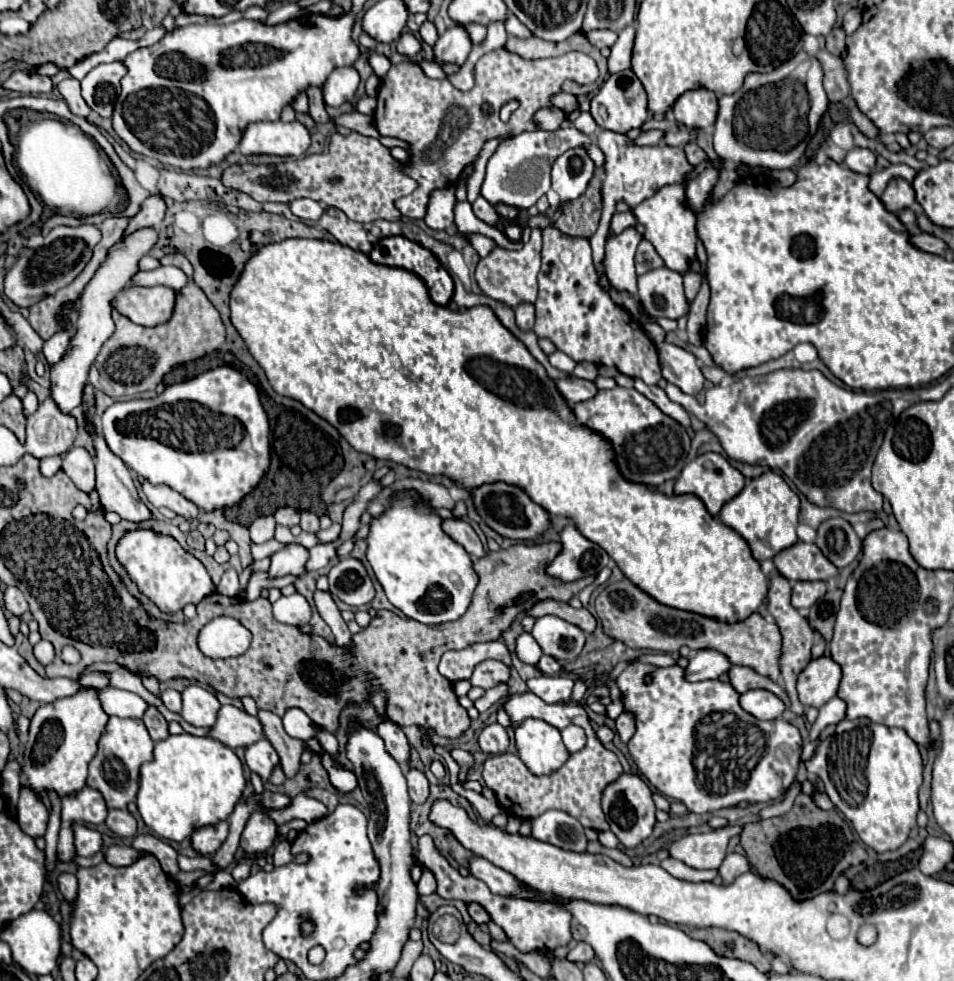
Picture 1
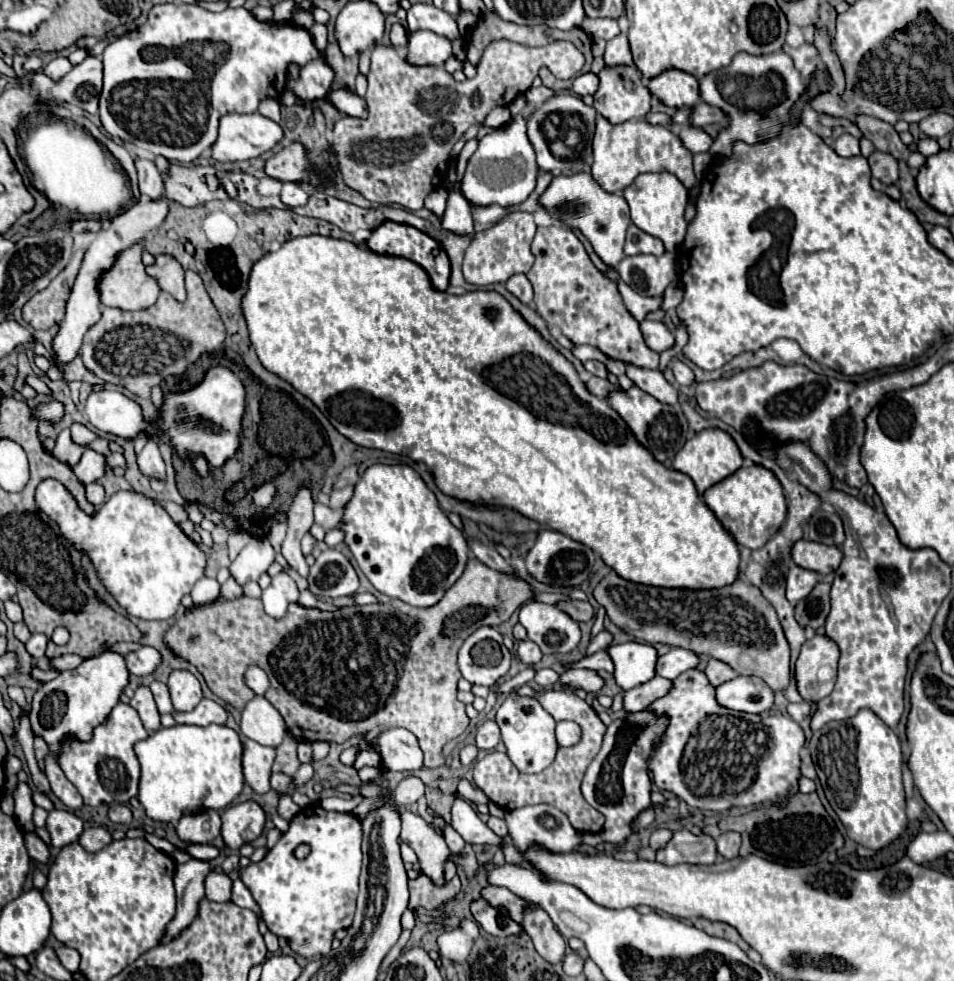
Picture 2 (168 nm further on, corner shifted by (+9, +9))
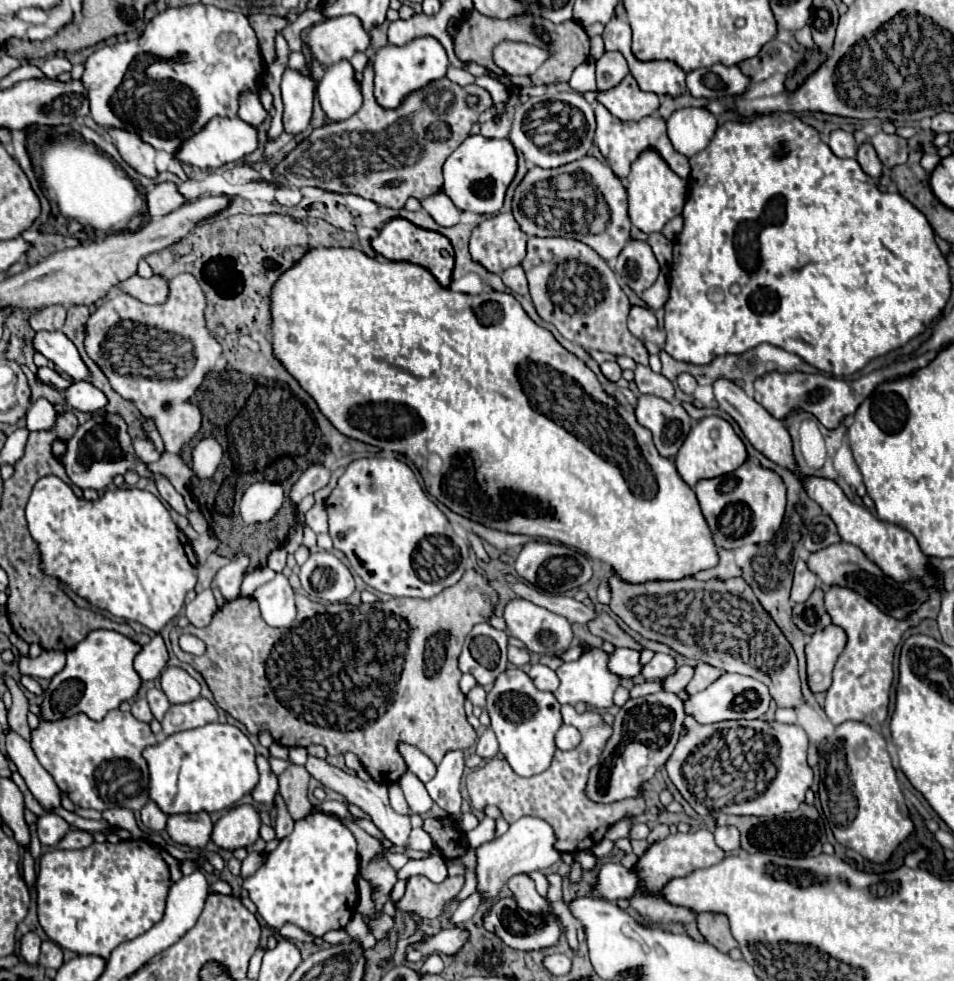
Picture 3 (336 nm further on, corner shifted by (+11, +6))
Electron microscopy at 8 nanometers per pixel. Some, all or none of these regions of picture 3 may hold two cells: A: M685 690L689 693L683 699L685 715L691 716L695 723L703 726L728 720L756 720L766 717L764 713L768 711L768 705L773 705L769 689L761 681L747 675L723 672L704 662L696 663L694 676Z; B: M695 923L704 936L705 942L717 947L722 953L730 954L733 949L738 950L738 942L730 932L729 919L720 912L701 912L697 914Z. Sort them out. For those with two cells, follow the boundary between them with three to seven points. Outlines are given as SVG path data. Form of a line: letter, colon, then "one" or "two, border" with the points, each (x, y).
A: two, border (722, 671), (708, 686), (689, 694)
B: one

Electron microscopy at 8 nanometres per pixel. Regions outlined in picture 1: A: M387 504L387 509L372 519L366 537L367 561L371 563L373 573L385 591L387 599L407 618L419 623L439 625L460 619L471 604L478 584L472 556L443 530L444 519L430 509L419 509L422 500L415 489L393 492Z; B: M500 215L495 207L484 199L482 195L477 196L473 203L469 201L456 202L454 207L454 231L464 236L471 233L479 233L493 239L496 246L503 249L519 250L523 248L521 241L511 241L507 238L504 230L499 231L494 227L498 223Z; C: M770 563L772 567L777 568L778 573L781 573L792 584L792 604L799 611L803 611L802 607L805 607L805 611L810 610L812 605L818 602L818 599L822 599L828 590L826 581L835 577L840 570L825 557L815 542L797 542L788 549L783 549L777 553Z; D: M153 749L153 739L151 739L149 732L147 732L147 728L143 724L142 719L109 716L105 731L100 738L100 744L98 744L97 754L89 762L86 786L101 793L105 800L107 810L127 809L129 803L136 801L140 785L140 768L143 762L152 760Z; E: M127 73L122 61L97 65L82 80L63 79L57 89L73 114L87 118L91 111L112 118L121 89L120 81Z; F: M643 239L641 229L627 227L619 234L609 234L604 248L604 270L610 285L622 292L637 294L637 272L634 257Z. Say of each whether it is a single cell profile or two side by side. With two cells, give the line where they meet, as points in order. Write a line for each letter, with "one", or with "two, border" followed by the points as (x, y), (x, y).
A: one
B: two, border (472, 203), (471, 208), (474, 214), (493, 226)
C: two, border (825, 582), (823, 580), (795, 580), (791, 583)
D: one
E: two, border (80, 80), (80, 96), (91, 110)
F: one

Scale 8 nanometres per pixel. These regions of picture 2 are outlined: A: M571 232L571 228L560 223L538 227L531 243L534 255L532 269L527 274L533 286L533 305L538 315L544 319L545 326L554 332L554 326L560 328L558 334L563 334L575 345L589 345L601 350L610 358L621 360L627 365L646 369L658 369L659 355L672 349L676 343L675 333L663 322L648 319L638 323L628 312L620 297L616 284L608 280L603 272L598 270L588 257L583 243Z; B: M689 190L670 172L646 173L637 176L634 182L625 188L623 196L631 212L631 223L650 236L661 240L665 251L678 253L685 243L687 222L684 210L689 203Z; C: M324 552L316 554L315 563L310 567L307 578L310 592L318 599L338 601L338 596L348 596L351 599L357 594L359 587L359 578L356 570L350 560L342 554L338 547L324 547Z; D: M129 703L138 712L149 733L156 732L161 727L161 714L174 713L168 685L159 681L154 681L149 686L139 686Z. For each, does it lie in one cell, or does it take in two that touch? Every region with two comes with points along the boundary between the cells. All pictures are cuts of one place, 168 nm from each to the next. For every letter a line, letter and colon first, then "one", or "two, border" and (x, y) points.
A: two, border (639, 323), (639, 329), (644, 342), (659, 354)
B: one
C: one
D: two, border (149, 686), (155, 706), (161, 713)

